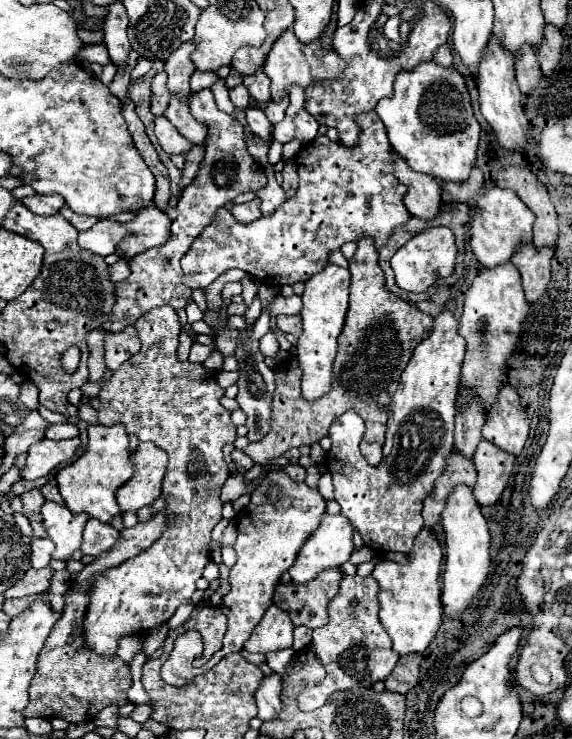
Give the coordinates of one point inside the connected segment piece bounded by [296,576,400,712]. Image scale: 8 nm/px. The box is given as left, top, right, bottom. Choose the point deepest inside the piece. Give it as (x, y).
(354, 647)

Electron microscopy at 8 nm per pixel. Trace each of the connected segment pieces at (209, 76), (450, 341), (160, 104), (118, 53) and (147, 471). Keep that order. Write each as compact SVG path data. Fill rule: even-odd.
M196 70L192 74L192 78L190 78L190 88L192 88L192 92L198 92L202 88L212 86L216 80L218 80L216 72L200 72L200 70Z
M442 308L442 312L434 318L430 336L416 346L406 370L402 372L400 386L390 400L384 460L378 466L370 466L362 458L358 448L365 431L365 423L358 414L347 411L342 416L338 416L330 426L328 436L332 440L332 448L326 452L328 458L326 464L334 482L334 500L342 506L342 514L348 516L350 522L356 526L364 544L378 554L386 554L386 552L406 554L408 550L412 550L414 538L424 526L422 502L428 496L428 490L432 490L432 484L436 482L436 474L444 470L444 458L448 458L448 450L452 450L454 444L454 414L456 414L456 396L460 386L460 368L462 368L464 352L466 352L466 340L458 334L458 320L448 308Z
M158 72L152 80L152 96L150 96L150 110L154 116L162 116L168 106L170 94L166 88L166 72Z
M112 2L108 6L108 14L102 26L104 32L104 44L108 48L108 54L114 64L126 66L128 62L128 52L130 52L130 42L126 36L128 28L128 14L122 2Z
M140 442L132 452L134 474L120 490L116 490L116 502L122 512L138 512L162 494L166 458L168 456L150 442Z

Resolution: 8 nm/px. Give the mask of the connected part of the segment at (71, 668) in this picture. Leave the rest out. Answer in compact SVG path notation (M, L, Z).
M158 512L144 524L136 524L128 530L120 532L118 542L112 546L110 552L104 552L94 558L92 564L84 566L82 572L78 572L64 594L64 612L62 618L56 622L52 628L48 642L44 644L40 652L40 662L38 662L38 672L30 682L30 702L24 708L24 716L42 716L42 718L64 718L66 722L84 722L92 720L102 708L110 704L126 704L128 702L128 688L132 686L132 674L128 664L122 658L112 658L112 656L102 656L90 650L84 642L84 616L88 608L88 590L92 582L96 580L98 574L102 574L106 568L120 566L134 554L146 550L156 542L156 538L164 532L166 526L166 516L164 512Z

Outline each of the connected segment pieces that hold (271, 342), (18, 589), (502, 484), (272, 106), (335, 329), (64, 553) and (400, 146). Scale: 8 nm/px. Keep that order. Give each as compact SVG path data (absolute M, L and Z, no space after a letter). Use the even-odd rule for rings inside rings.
M269 331L260 339L260 351L265 357L275 358L276 354L279 352L279 343L276 340L274 334Z
M50 566L40 568L40 570L30 568L12 588L8 588L8 590L4 592L4 596L6 596L6 598L22 598L22 596L42 594L42 592L48 590L50 574L52 574L52 568L50 568Z
M482 440L480 448L476 448L474 452L474 464L478 470L474 496L480 506L492 506L506 488L506 482L514 468L514 456Z
M284 94L278 102L268 102L266 106L264 106L264 114L268 116L268 120L272 122L272 124L278 124L282 118L284 118L284 114L286 114L286 108L288 108L288 94Z
M326 264L324 270L314 274L304 288L302 294L302 324L304 332L298 338L296 352L300 360L302 376L302 394L308 400L316 400L332 388L332 362L336 358L336 338L344 326L344 318L348 312L348 286L350 286L350 272L348 268Z
M46 502L42 506L42 524L48 532L48 538L56 544L52 558L68 560L68 556L80 548L86 520L86 514L72 514L66 506L56 502Z
M430 60L412 70L402 70L394 82L394 96L382 98L376 114L386 126L392 148L412 170L446 182L464 182L468 178L476 160L480 124L472 114L464 76L456 68L444 68Z

